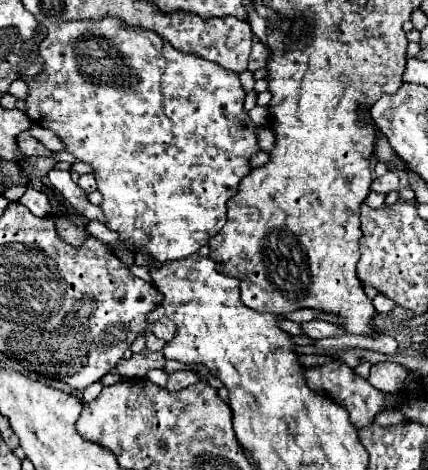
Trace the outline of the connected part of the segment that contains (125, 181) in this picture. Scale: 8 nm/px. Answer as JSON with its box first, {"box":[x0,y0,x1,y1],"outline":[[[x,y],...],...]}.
{"box":[24,18,260,262],"outline":[[[104,18],[100,22],[80,20],[80,22],[50,24],[44,32],[40,32],[40,36],[36,34],[36,38],[26,42],[26,48],[30,48],[38,38],[40,38],[38,56],[44,60],[44,70],[38,76],[24,78],[30,86],[30,96],[26,98],[26,106],[28,106],[26,114],[34,124],[52,130],[66,144],[66,150],[70,154],[74,154],[76,158],[80,158],[82,162],[94,168],[98,190],[104,196],[102,212],[108,218],[108,228],[116,232],[124,244],[132,244],[138,252],[150,256],[156,262],[180,260],[198,252],[208,242],[210,236],[216,236],[222,230],[226,222],[226,202],[228,198],[232,198],[232,194],[236,194],[240,178],[244,178],[244,174],[250,172],[250,166],[248,166],[250,156],[260,150],[256,142],[256,134],[254,134],[256,126],[250,120],[248,112],[242,108],[246,94],[240,86],[238,74],[232,74],[230,70],[222,70],[222,66],[216,66],[216,62],[182,54],[156,32],[128,26],[126,22],[118,18]]]}

